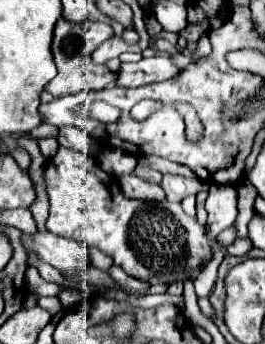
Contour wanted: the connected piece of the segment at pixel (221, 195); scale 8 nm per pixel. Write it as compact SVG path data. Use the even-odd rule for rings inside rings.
M233 185L209 186L208 197L205 201L207 211L207 229L211 237L217 237L223 229L227 229L238 215L237 190Z

